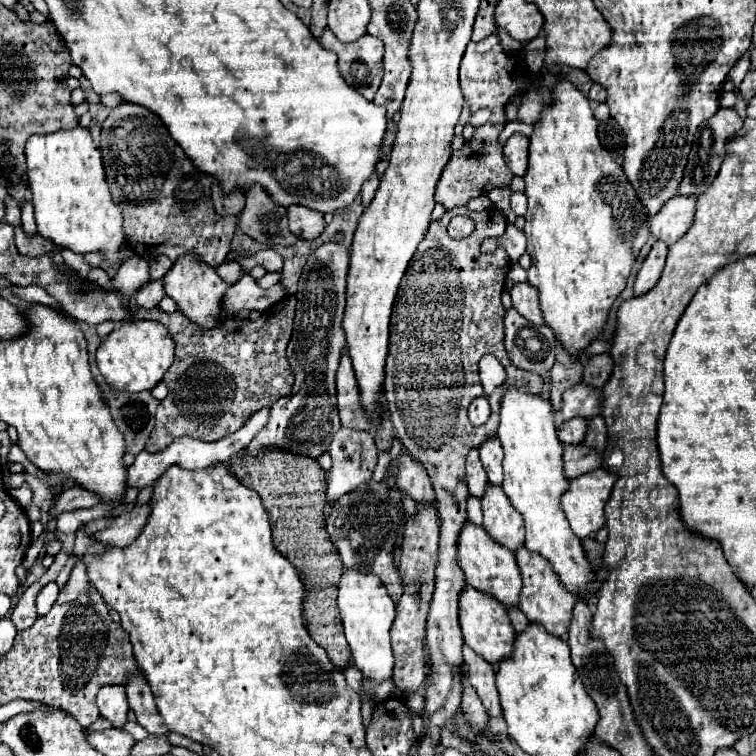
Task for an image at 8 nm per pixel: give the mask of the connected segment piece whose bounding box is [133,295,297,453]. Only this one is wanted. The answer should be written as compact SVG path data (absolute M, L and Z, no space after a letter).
M287 295L277 305L273 305L269 311L261 313L257 321L231 317L231 319L225 319L225 323L219 323L211 331L203 331L195 327L181 311L175 311L173 315L167 315L159 307L133 311L135 319L151 319L151 321L165 323L165 327L169 329L175 341L175 361L163 377L165 385L169 387L169 395L157 407L155 429L147 441L149 453L157 453L165 449L173 439L183 437L183 435L201 439L201 441L219 441L235 433L237 429L241 429L247 423L247 419L259 409L271 407L271 403L289 395L289 391L293 389L293 371L285 357L285 349L287 349L287 343L293 331L295 303L297 303L295 295Z

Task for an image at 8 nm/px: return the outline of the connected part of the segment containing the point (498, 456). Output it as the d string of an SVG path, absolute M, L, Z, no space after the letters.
M489 439L487 443L481 445L479 449L481 453L481 463L489 475L489 481L491 485L497 485L501 487L503 485L503 467L501 467L501 461L503 461L503 447L499 443L499 439Z

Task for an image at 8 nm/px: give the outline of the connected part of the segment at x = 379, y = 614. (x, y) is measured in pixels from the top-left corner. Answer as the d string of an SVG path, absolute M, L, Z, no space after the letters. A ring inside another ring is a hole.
M345 569L339 581L339 611L345 627L345 637L353 653L353 663L357 669L363 671L363 691L369 687L391 679L393 675L393 651L391 651L391 639L389 629L395 619L395 603L387 595L385 585L381 585L381 579L377 575L365 575L361 571L349 571Z

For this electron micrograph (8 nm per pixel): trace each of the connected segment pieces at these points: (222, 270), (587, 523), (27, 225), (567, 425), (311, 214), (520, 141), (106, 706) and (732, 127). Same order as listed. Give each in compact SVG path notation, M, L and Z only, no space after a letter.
M230 260L216 267L218 275L227 283L232 284L240 279L241 266L235 261Z
M595 469L571 479L571 487L561 497L561 505L577 537L585 539L605 525L605 503L617 481L615 477L609 469Z
M25 203L21 211L23 211L23 215L21 215L21 225L23 225L23 229L25 229L25 235L33 237L37 231L35 231L35 219L33 219L33 207L31 207L31 203Z
M575 417L575 419L565 421L557 429L557 437L563 445L579 445L579 443L583 443L585 431L587 431L587 421L581 417Z
M291 205L291 207L287 207L287 215L289 215L289 229L291 229L291 233L295 233L299 239L313 241L313 239L317 239L317 237L323 233L323 229L325 229L323 215L317 213L317 211L309 211L307 207Z
M519 133L511 135L505 143L505 163L519 177L523 177L527 171L527 155L529 155L529 137Z
M119 685L101 687L97 695L97 705L99 705L99 715L111 721L115 729L121 729L125 725L129 715L129 705L127 705L127 695L123 687Z
M719 109L717 115L713 115L713 119L707 119L699 131L697 131L697 139L693 139L693 147L689 153L689 161L685 167L685 175L681 179L681 187L677 189L677 195L687 195L687 197L699 197L701 193L705 193L713 179L719 173L723 155L725 155L725 141L735 135L743 125L743 119L737 115L735 109Z

